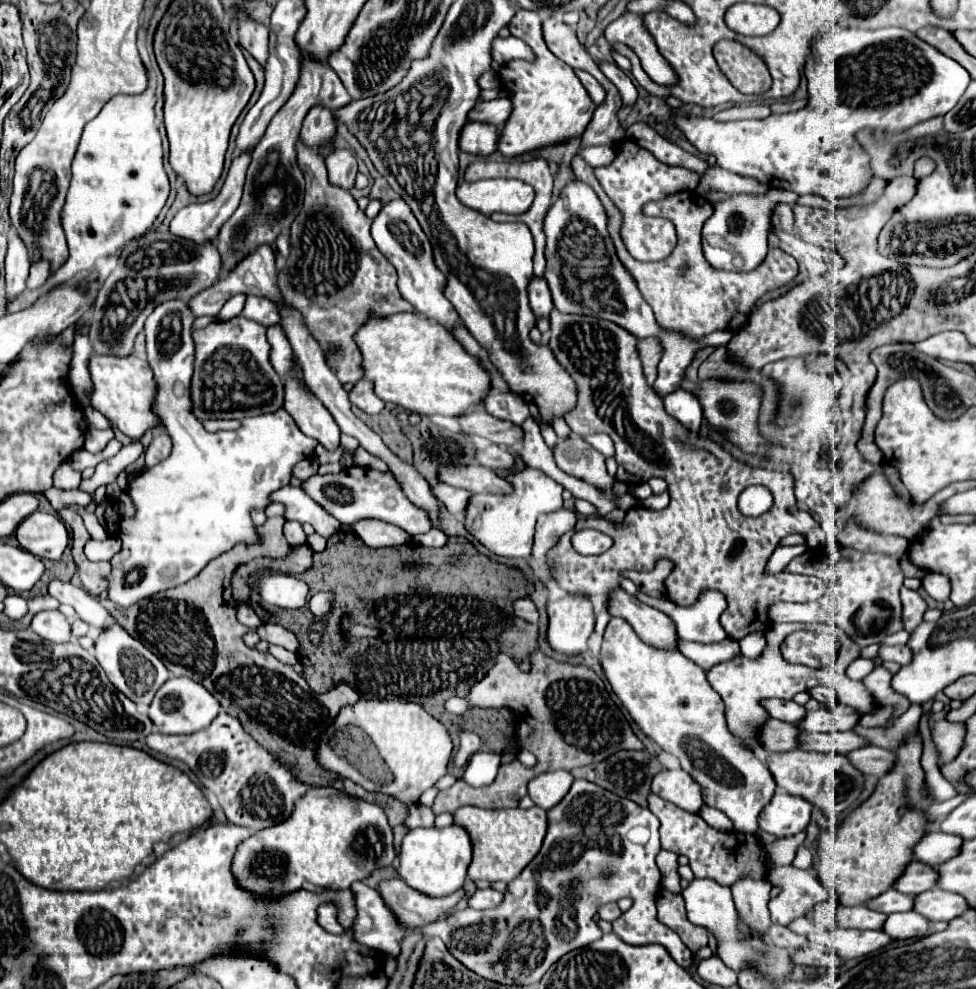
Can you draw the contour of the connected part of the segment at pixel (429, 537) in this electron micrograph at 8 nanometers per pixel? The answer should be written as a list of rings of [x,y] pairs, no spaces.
[[[430,530],[428,534],[422,534],[422,536],[418,536],[418,538],[414,538],[418,544],[422,544],[422,546],[434,546],[434,548],[442,548],[442,546],[446,546],[448,544],[448,536],[444,534],[444,532],[440,532],[440,530]]]

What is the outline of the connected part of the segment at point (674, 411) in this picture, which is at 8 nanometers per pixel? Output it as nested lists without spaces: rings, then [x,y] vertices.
[[[674,390],[674,392],[666,394],[662,400],[664,400],[666,414],[670,414],[674,420],[678,420],[690,434],[700,432],[702,408],[694,394],[686,392],[686,390]]]

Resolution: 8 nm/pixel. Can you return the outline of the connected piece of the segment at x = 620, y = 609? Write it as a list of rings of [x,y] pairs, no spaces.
[[[622,586],[610,590],[610,594],[606,594],[604,604],[610,616],[624,618],[644,642],[656,648],[676,648],[676,630],[672,620],[660,610],[624,592]]]

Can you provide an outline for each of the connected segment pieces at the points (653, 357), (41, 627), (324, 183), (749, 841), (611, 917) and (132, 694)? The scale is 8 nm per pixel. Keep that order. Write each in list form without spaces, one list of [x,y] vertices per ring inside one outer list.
[[[655,337],[639,340],[638,352],[640,352],[640,360],[642,360],[642,369],[644,376],[646,376],[646,382],[654,384],[657,378],[657,366],[663,353],[661,344]]]
[[[48,610],[34,616],[30,628],[50,642],[68,642],[70,640],[70,624],[60,610]]]
[[[300,138],[296,154],[298,168],[306,180],[306,196],[298,218],[290,226],[290,256],[278,272],[282,302],[278,304],[270,298],[248,296],[242,316],[258,320],[262,326],[280,326],[280,312],[284,306],[298,310],[306,328],[318,338],[328,366],[334,370],[342,386],[350,390],[360,380],[360,354],[352,340],[360,326],[360,318],[368,316],[368,312],[388,316],[414,308],[400,296],[396,288],[396,270],[376,248],[370,236],[372,220],[358,208],[354,196],[348,190],[330,184],[324,160],[314,154],[314,150],[306,150]]]
[[[656,794],[648,796],[648,808],[660,820],[660,842],[664,850],[674,854],[684,854],[690,860],[694,878],[714,878],[720,886],[732,886],[742,878],[766,878],[766,850],[756,838],[756,834],[738,834],[738,832],[720,832],[708,826],[698,814],[690,814],[672,802],[658,798]]]
[[[610,902],[610,904],[604,904],[604,906],[598,908],[598,916],[600,916],[602,920],[608,920],[608,922],[614,922],[620,914],[622,914],[622,910],[618,908],[616,902]]]
[[[118,624],[110,626],[108,630],[104,630],[94,646],[94,656],[100,662],[100,666],[104,668],[108,680],[126,696],[130,698],[138,710],[142,714],[148,712],[148,706],[154,698],[154,694],[158,692],[158,688],[168,680],[170,672],[166,670],[166,666],[148,650],[144,648],[142,642],[138,642],[136,638],[132,638],[130,634],[126,634],[126,630]]]

